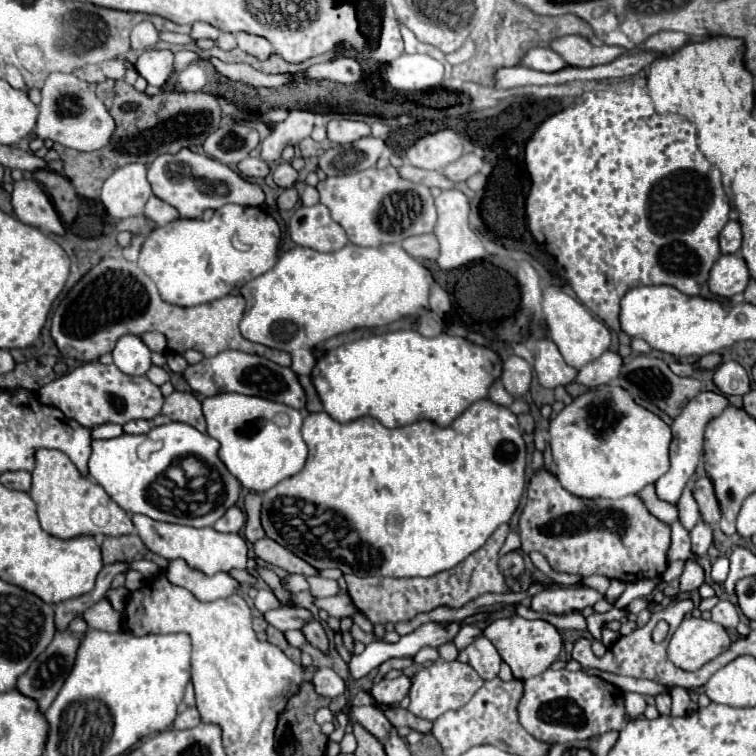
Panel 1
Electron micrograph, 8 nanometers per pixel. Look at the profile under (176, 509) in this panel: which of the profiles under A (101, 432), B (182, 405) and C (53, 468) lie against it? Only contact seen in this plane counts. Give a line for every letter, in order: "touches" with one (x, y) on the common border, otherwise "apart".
A: touches (107, 439)
B: touches (187, 423)
C: touches (109, 495)

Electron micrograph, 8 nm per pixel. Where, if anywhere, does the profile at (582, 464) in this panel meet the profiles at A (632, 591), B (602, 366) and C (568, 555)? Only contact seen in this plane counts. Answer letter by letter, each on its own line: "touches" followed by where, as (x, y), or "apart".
A: apart
B: touches (601, 385)
C: touches (585, 497)

